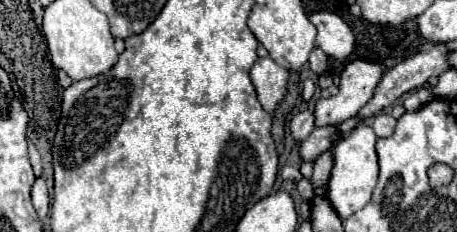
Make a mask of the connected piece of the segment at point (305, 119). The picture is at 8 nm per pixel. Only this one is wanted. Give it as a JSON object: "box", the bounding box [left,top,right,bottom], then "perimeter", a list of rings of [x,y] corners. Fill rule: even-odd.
{"box":[291,111,315,141],"perimeter":[[[311,111],[297,113],[291,121],[291,135],[295,137],[295,141],[301,141],[301,139],[309,137],[313,129],[315,129],[315,119],[313,119]]]}

